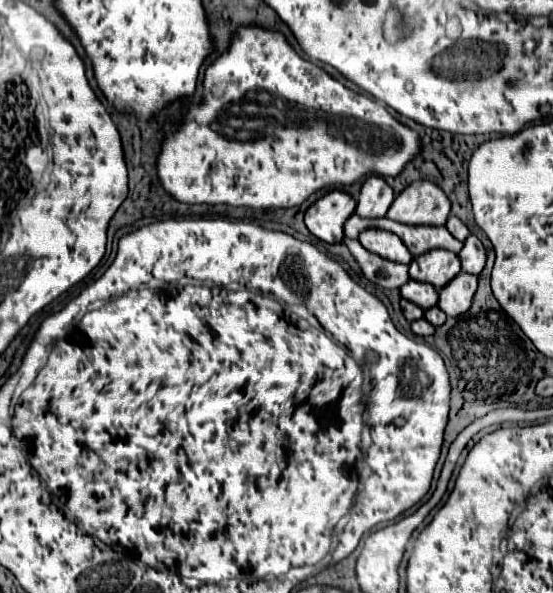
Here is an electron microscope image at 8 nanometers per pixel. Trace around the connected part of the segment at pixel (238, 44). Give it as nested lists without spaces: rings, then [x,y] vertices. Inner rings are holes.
[[[243,27],[239,29],[239,33],[235,35],[231,47],[227,53],[223,53],[211,67],[207,67],[205,71],[205,81],[203,81],[203,91],[205,91],[205,99],[199,105],[193,105],[189,109],[189,113],[185,115],[185,121],[177,127],[171,127],[167,123],[167,137],[163,141],[163,151],[159,155],[159,179],[161,185],[165,187],[167,193],[171,193],[177,201],[183,203],[209,203],[209,205],[217,205],[217,203],[225,203],[225,205],[235,205],[235,207],[253,207],[253,209],[261,209],[261,207],[293,207],[303,203],[309,195],[313,195],[317,189],[321,187],[343,187],[343,185],[351,185],[357,179],[365,179],[369,173],[371,175],[399,175],[401,169],[405,167],[407,161],[413,159],[413,155],[419,151],[419,137],[417,133],[413,133],[409,127],[401,125],[399,121],[395,121],[389,113],[387,107],[365,97],[359,95],[351,89],[347,89],[345,85],[341,85],[337,79],[333,79],[331,75],[327,75],[321,67],[301,59],[293,47],[285,41],[285,37],[281,33],[275,31],[267,31],[267,29],[251,29],[251,27]]]

